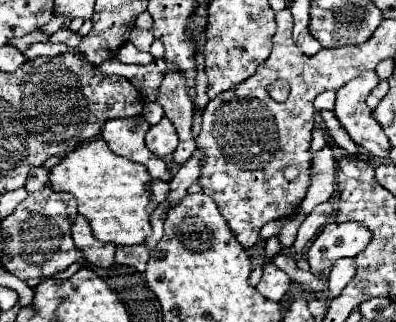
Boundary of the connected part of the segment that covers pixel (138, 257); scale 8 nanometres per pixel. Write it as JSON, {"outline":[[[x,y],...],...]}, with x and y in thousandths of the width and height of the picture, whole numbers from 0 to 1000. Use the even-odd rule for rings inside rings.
{"outline":[[[295,764],[290,814],[316,820],[316,826],[336,826],[346,845],[366,845],[371,801],[376,801],[371,764]]]}

